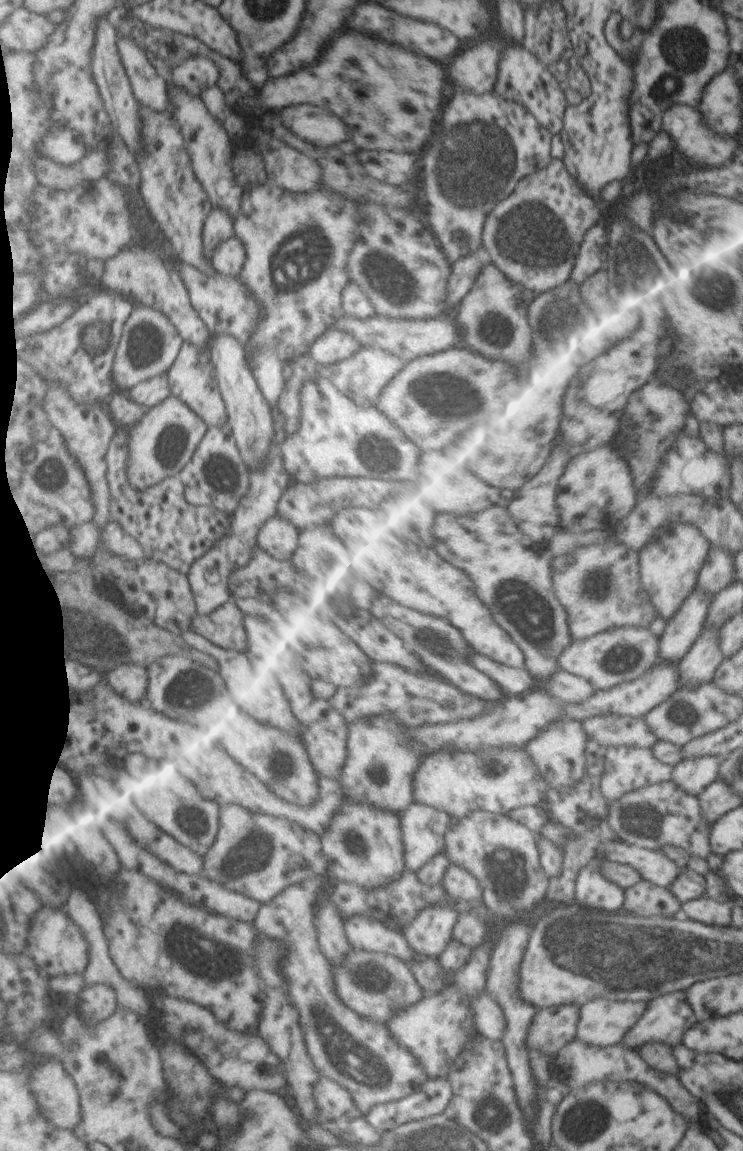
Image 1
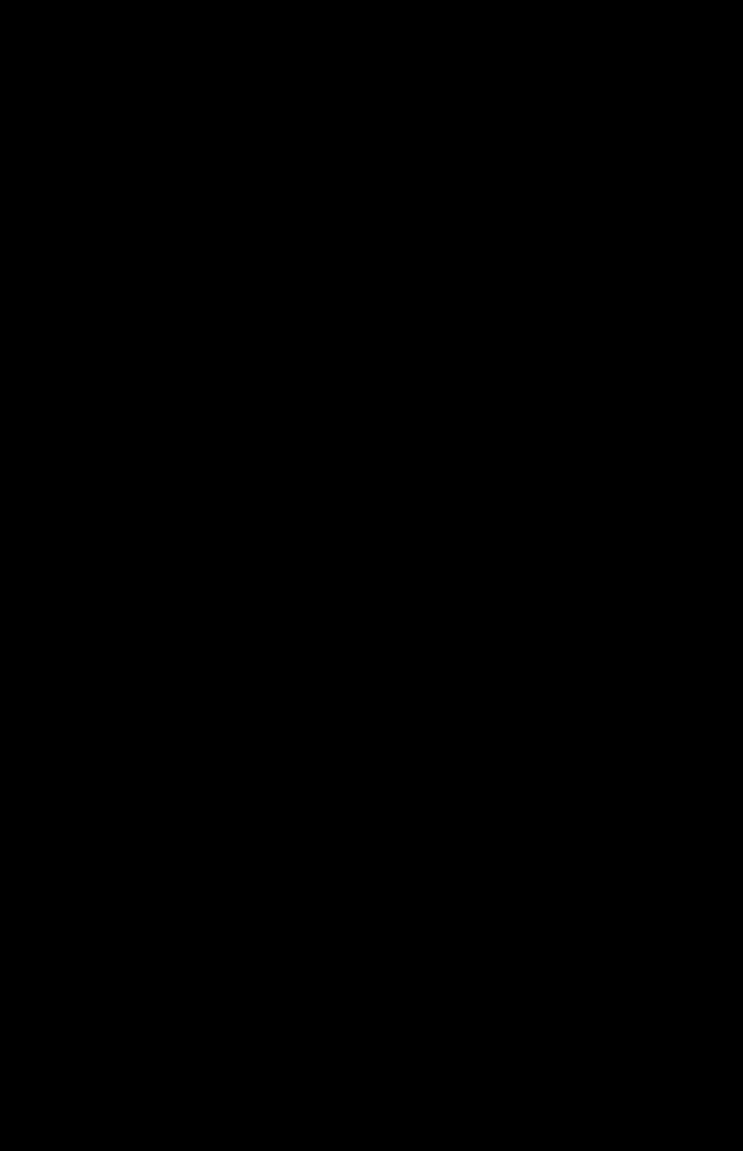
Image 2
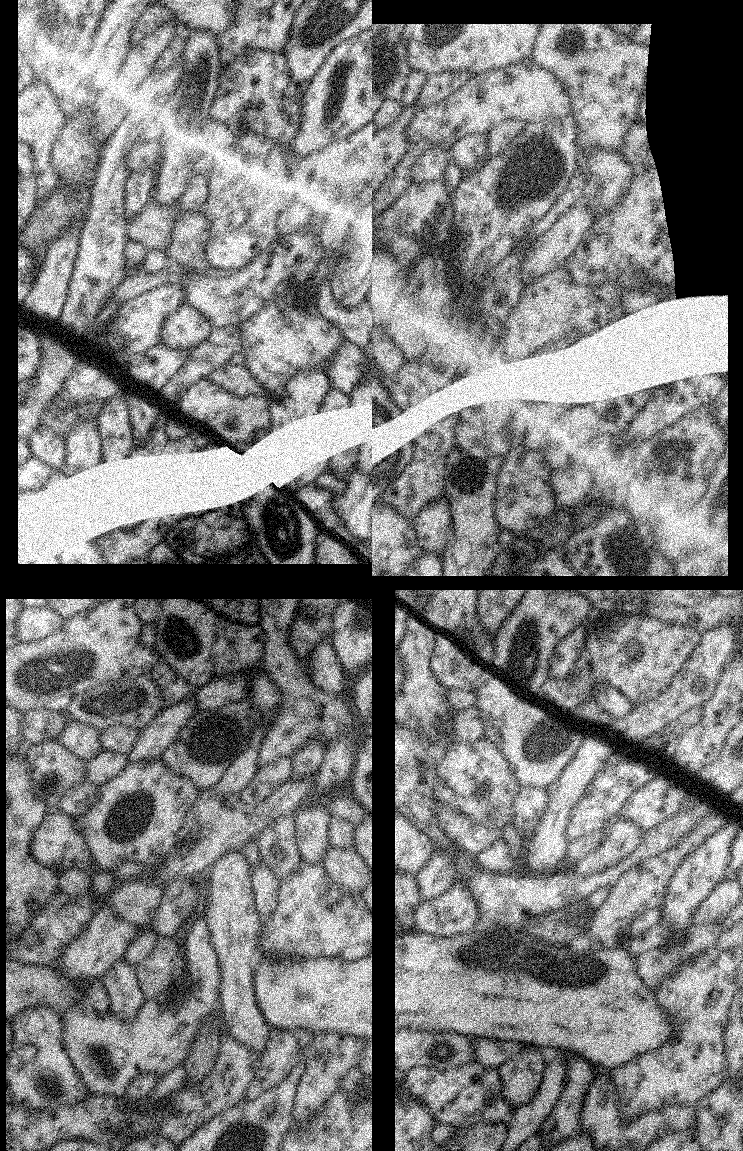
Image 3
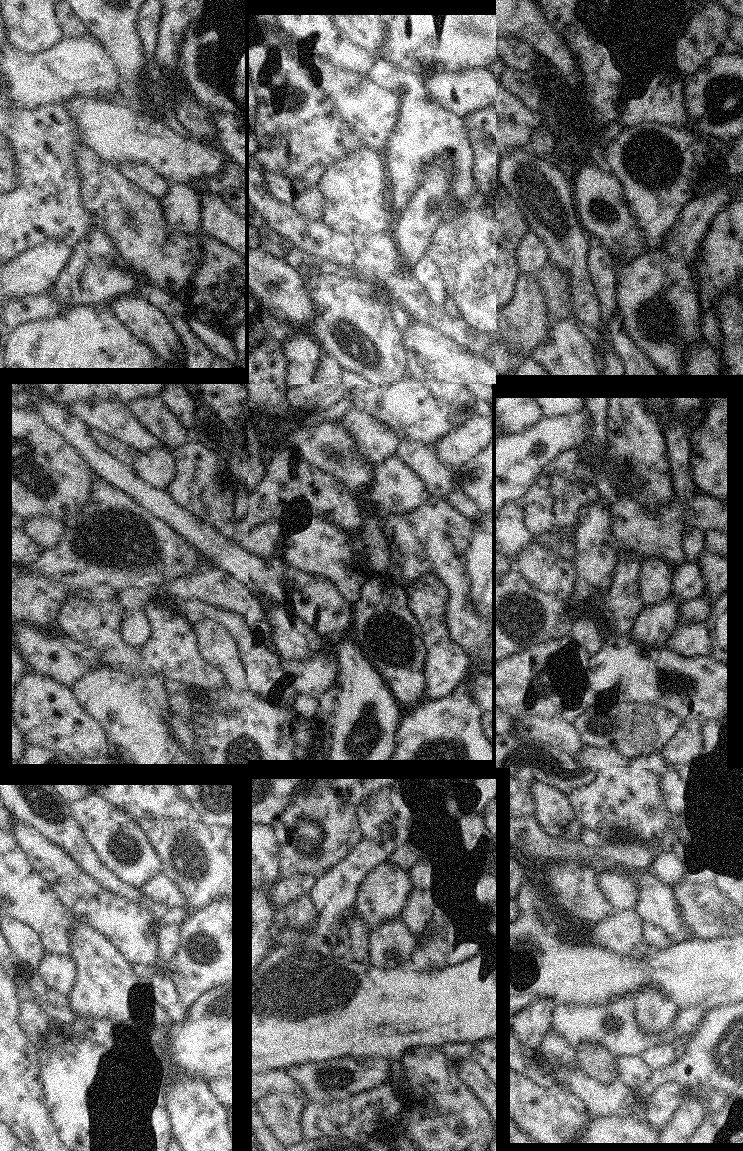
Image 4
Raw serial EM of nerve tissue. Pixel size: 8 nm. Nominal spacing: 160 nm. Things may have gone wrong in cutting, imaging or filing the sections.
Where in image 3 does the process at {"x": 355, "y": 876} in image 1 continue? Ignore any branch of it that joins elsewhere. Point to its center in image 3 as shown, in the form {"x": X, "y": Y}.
{"x": 476, "y": 781}

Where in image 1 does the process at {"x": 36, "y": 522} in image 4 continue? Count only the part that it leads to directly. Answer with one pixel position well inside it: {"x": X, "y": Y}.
{"x": 85, "y": 540}

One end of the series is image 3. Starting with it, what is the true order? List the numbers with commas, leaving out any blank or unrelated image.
3, 4, 1

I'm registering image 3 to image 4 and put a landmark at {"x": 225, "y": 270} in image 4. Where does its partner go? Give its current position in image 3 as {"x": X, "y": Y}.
{"x": 445, "y": 229}

